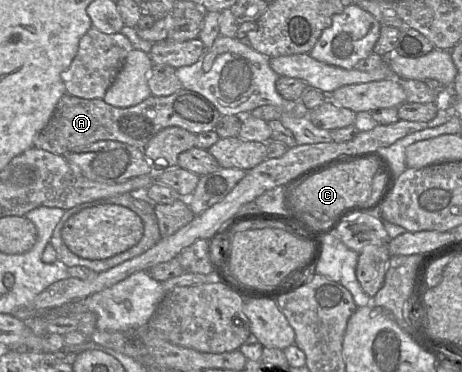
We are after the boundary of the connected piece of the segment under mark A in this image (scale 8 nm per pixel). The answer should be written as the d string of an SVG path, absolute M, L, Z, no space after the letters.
M184 88L168 96L151 95L141 103L127 108L112 106L103 99L84 99L65 93L59 99L46 126L35 136L33 146L56 155L64 155L80 146L113 140L143 150L166 127L177 126L199 134L213 131L220 117L220 112L211 101Z

